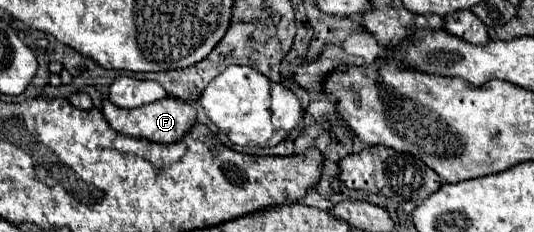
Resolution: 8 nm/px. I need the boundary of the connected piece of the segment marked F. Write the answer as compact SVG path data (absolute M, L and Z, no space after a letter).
M171 95L165 97L165 99L159 99L155 103L149 103L149 105L141 105L137 109L123 109L123 107L113 105L109 99L105 99L103 101L103 115L105 115L107 123L117 133L133 135L133 137L147 139L147 141L153 141L153 143L163 143L163 145L171 145L171 143L181 141L185 137L185 133L189 133L189 129L197 123L195 107L187 101L175 99Z

